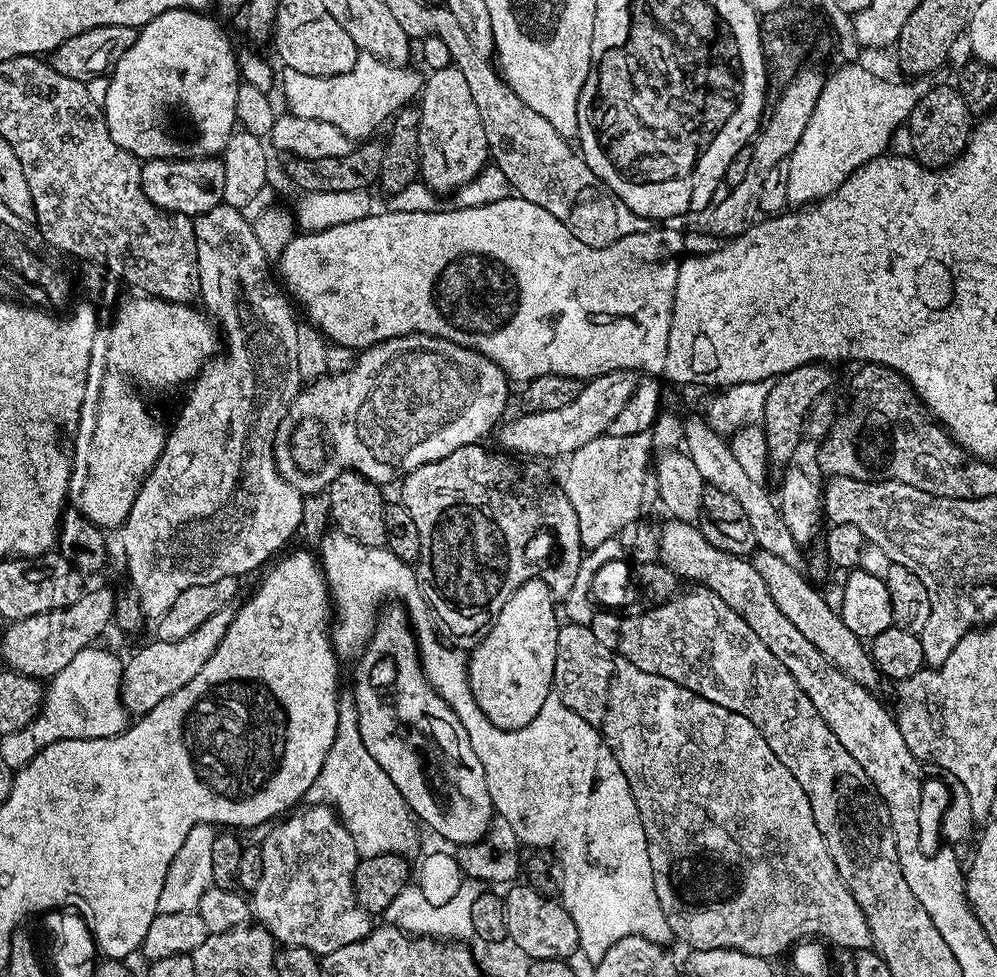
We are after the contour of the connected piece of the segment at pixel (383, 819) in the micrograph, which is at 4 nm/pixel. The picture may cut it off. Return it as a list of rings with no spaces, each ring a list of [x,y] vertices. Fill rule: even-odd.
[[[351,695],[339,697],[338,730],[334,746],[326,754],[326,762],[322,762],[322,770],[318,778],[314,778],[307,799],[312,804],[327,804],[329,808],[335,808],[350,838],[354,838],[360,858],[378,854],[398,854],[412,858],[420,848],[421,829],[408,809],[407,802],[402,794],[398,794],[398,786],[390,782],[386,770],[382,770],[382,766],[378,766],[378,762],[370,756],[366,742],[362,742],[356,702]]]

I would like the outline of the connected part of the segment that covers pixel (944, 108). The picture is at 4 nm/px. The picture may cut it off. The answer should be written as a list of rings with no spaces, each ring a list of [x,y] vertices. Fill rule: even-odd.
[[[929,87],[906,121],[906,129],[908,128],[909,134],[912,135],[911,155],[925,168],[947,169],[948,165],[964,152],[973,127],[974,117],[955,87]]]

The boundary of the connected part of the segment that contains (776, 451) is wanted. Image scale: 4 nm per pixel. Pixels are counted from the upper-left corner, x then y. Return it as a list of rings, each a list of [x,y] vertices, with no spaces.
[[[824,362],[803,364],[794,366],[794,370],[783,372],[772,380],[770,394],[766,394],[762,427],[766,434],[768,463],[773,469],[783,469],[793,463],[792,455],[800,448],[800,431],[803,428],[805,431],[810,410],[817,407],[816,399],[832,388],[832,372],[828,368],[831,367]]]

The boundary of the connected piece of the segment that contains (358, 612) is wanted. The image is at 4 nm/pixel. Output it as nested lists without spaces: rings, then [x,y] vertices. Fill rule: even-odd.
[[[328,530],[321,538],[318,556],[322,561],[324,582],[328,586],[330,604],[334,609],[330,628],[334,633],[331,642],[337,657],[355,657],[361,651],[366,637],[376,626],[382,608],[380,599],[383,596],[397,596],[404,600],[400,602],[413,625],[433,623],[434,613],[429,597],[420,586],[419,575],[414,571],[413,565],[399,560],[388,547],[362,546],[345,534]]]

